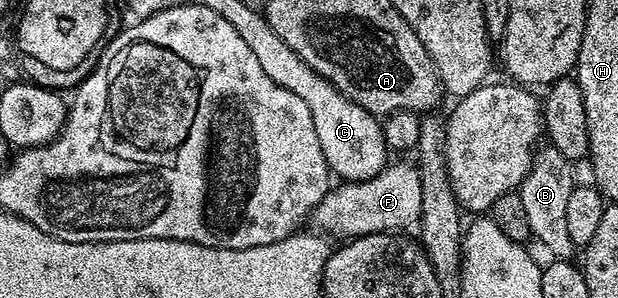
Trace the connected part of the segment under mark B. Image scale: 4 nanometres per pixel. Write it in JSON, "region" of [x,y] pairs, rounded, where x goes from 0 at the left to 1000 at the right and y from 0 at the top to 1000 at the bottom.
{"region":[[[892,487],[875,490],[862,517],[858,567],[838,631],[851,711],[851,742],[858,752],[859,799],[862,805],[869,802],[888,842],[888,859],[916,872],[924,872],[927,866],[926,852],[934,852],[935,842],[929,809],[922,809],[922,782],[916,768],[916,698],[922,678],[926,631],[934,624],[935,614],[935,601],[926,591],[926,560],[929,560],[927,537],[909,527],[909,513],[903,513],[903,500],[896,500]]]}

